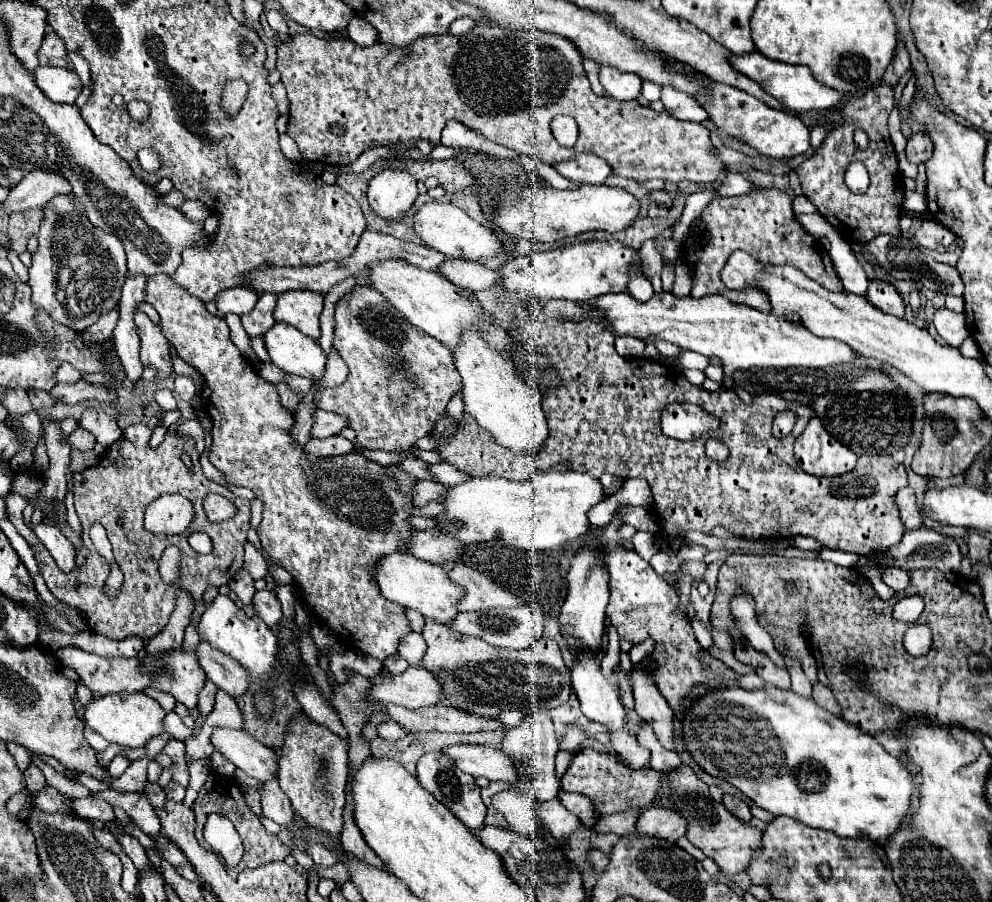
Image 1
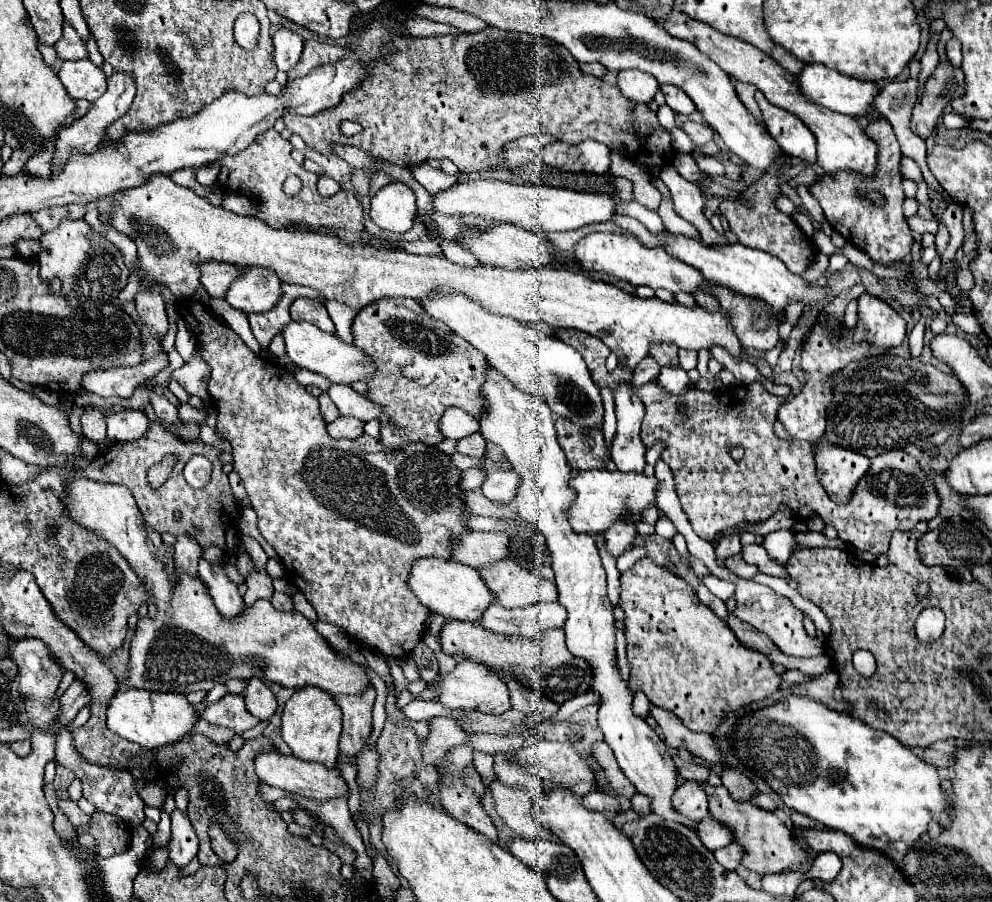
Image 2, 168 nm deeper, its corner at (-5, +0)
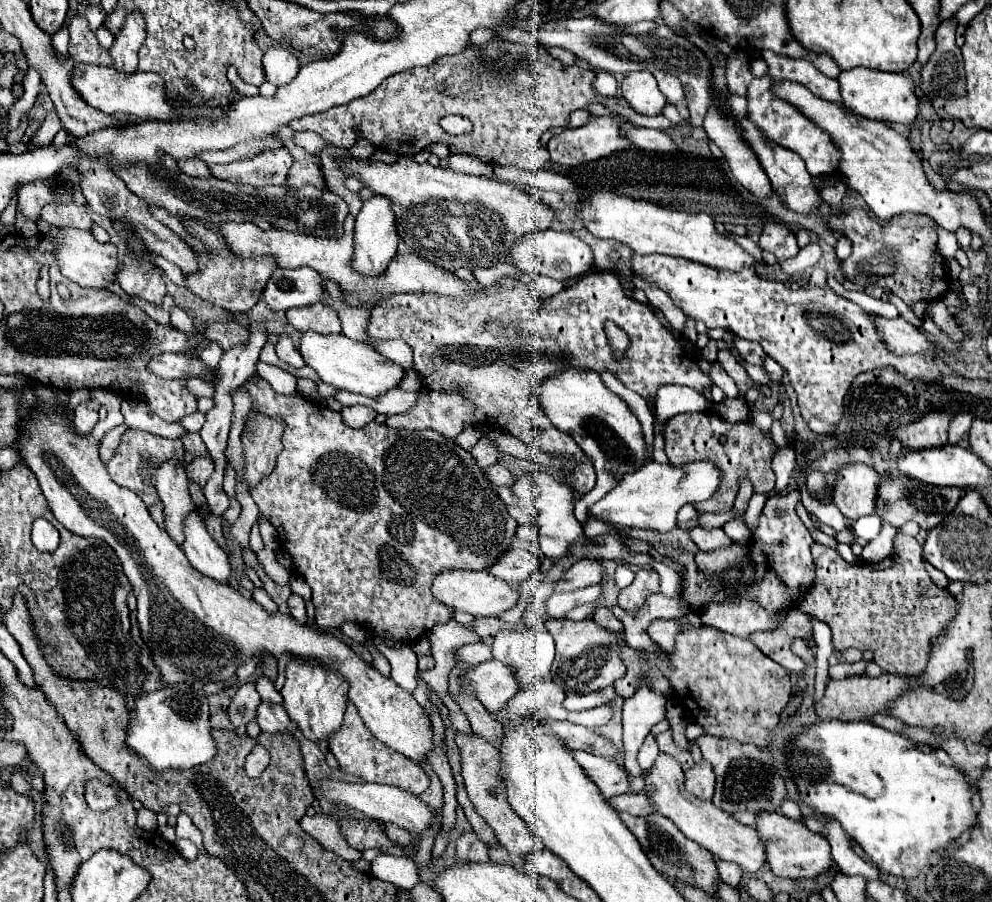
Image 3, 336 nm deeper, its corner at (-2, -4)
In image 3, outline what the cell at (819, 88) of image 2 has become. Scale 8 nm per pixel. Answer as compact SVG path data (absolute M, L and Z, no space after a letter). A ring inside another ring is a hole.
M853 68L839 74L841 96L849 110L869 120L889 120L911 124L919 114L919 98L917 98L917 84L909 74L903 72L881 72L873 68Z

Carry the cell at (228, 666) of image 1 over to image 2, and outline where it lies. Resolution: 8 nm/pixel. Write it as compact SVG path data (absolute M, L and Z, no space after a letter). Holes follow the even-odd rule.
M258 678L246 680L242 696L244 696L248 712L254 714L260 720L270 720L270 716L276 712L276 698L274 698L274 694Z

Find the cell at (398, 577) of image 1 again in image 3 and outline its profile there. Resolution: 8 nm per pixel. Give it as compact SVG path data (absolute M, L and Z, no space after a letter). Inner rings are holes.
M445 570L445 574L439 574L433 582L433 594L435 598L439 598L439 602L453 606L457 612L469 612L477 618L499 616L501 612L511 610L519 600L519 592L511 584L491 576L489 572L469 572L469 570Z

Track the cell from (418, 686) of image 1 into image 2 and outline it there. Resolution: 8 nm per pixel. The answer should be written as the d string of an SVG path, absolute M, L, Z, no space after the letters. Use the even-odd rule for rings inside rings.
M458 662L454 670L446 672L446 674L438 674L434 680L434 690L436 690L436 702L440 702L442 706L450 708L450 710L478 710L484 714L504 714L512 708L510 704L510 694L506 694L506 684L490 670L490 668L482 668L476 662Z

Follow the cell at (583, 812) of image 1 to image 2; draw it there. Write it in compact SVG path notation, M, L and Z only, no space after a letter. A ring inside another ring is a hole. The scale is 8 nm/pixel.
M590 792L590 794L586 794L586 796L582 798L582 802L584 802L584 808L602 814L602 816L608 818L608 820L614 818L616 812L620 810L618 798L606 794L606 792Z

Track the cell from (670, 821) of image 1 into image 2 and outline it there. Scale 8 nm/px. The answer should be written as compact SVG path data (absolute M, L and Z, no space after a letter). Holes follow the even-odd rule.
M686 780L676 788L672 806L680 816L686 816L692 822L700 822L708 816L708 798L696 780Z

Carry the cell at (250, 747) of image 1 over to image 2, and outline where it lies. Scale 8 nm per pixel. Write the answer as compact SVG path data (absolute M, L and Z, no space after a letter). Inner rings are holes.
M270 750L270 752L260 752L256 758L254 758L254 766L256 766L256 774L258 778L268 784L268 786L274 786L274 788L280 788L280 790L288 790L288 792L296 792L300 796L306 796L306 798L314 798L314 800L330 800L330 798L336 798L336 796L342 796L348 792L348 786L346 782L340 778L340 772L338 768L334 770L326 770L324 766L314 766L314 762L298 762L298 758L294 756L284 756L276 750Z

